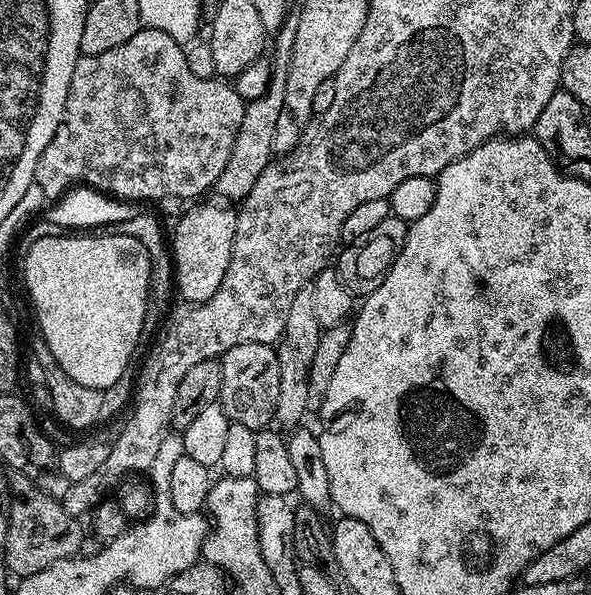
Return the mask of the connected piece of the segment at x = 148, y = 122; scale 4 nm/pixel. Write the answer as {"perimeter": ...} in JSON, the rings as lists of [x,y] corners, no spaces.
{"perimeter":[[[141,26],[140,31],[134,33],[134,37],[130,37],[130,41],[118,45],[118,49],[106,49],[106,53],[101,55],[80,56],[74,65],[74,77],[70,81],[70,93],[66,97],[64,106],[64,119],[58,125],[50,145],[46,145],[42,157],[38,157],[34,182],[42,185],[42,193],[45,200],[48,201],[60,199],[65,192],[77,185],[87,185],[106,195],[125,201],[192,199],[195,195],[202,194],[203,191],[211,192],[215,188],[222,169],[226,169],[226,165],[230,161],[232,146],[240,132],[245,106],[246,100],[236,92],[235,86],[231,82],[220,77],[203,79],[195,75],[188,64],[187,50],[178,41],[174,41],[174,37],[170,37],[170,33],[162,33],[153,27]]]}

